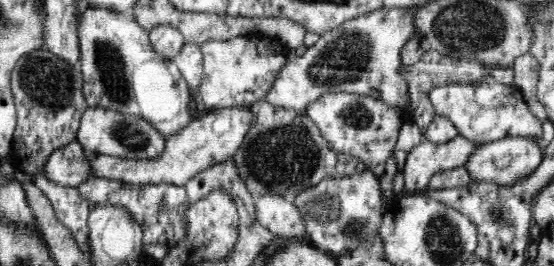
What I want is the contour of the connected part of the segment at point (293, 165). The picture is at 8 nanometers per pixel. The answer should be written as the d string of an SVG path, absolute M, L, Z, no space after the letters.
M264 99L258 103L256 115L243 146L232 156L254 203L266 192L292 199L304 189L315 187L321 180L342 179L368 169L360 159L330 150L321 130L305 110L284 109Z

